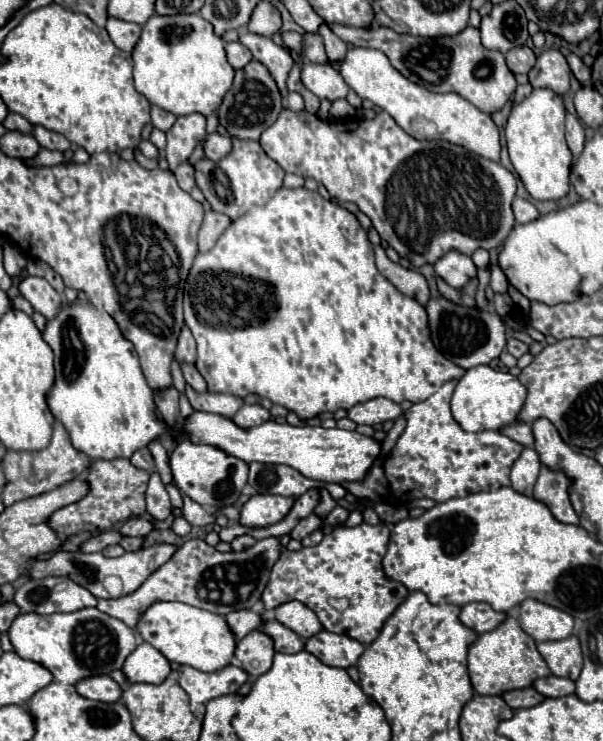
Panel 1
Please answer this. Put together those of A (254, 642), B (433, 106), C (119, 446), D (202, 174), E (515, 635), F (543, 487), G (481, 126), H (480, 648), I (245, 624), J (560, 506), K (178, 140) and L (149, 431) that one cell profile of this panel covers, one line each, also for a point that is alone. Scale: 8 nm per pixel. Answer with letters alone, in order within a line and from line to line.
A
B G
C L
D
E H
F J
I
K

